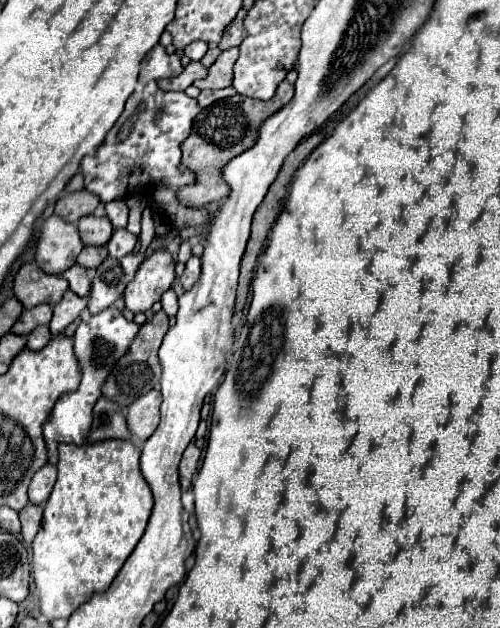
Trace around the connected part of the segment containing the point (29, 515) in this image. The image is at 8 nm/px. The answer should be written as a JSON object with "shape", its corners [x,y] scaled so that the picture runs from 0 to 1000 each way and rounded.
{"shape":[[[54,803],[50,809],[38,812],[38,828],[42,828],[42,854],[46,863],[62,866],[78,838],[82,838],[82,825],[86,825],[86,806],[78,803]]]}

